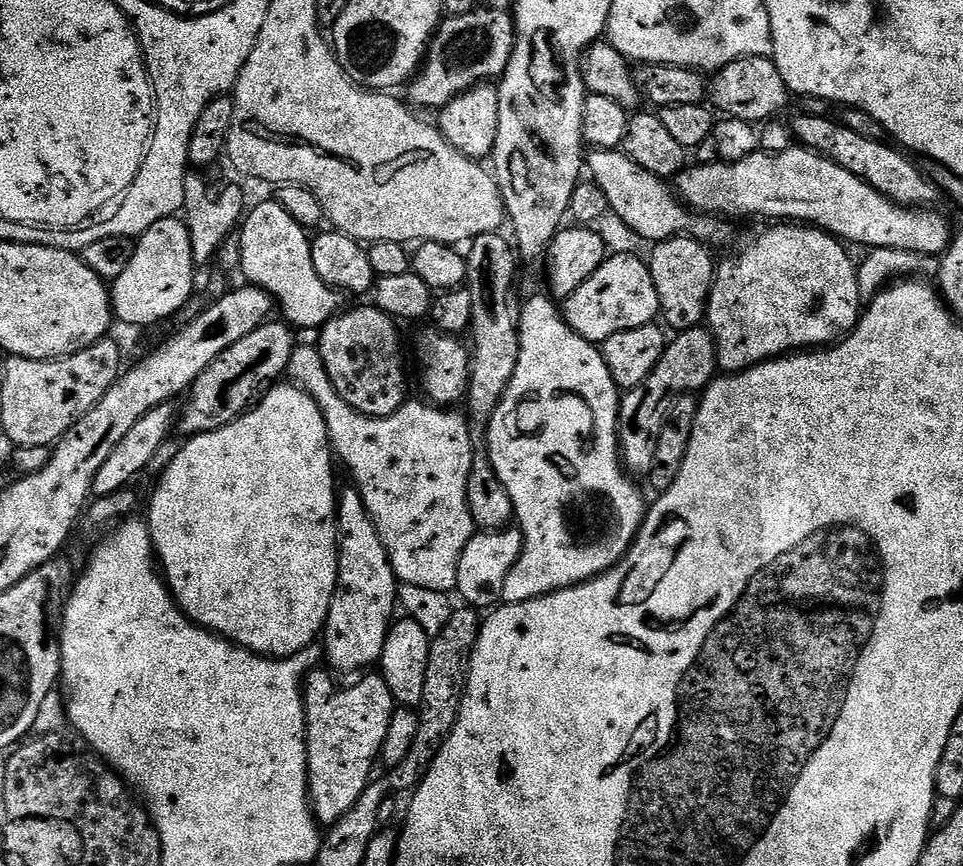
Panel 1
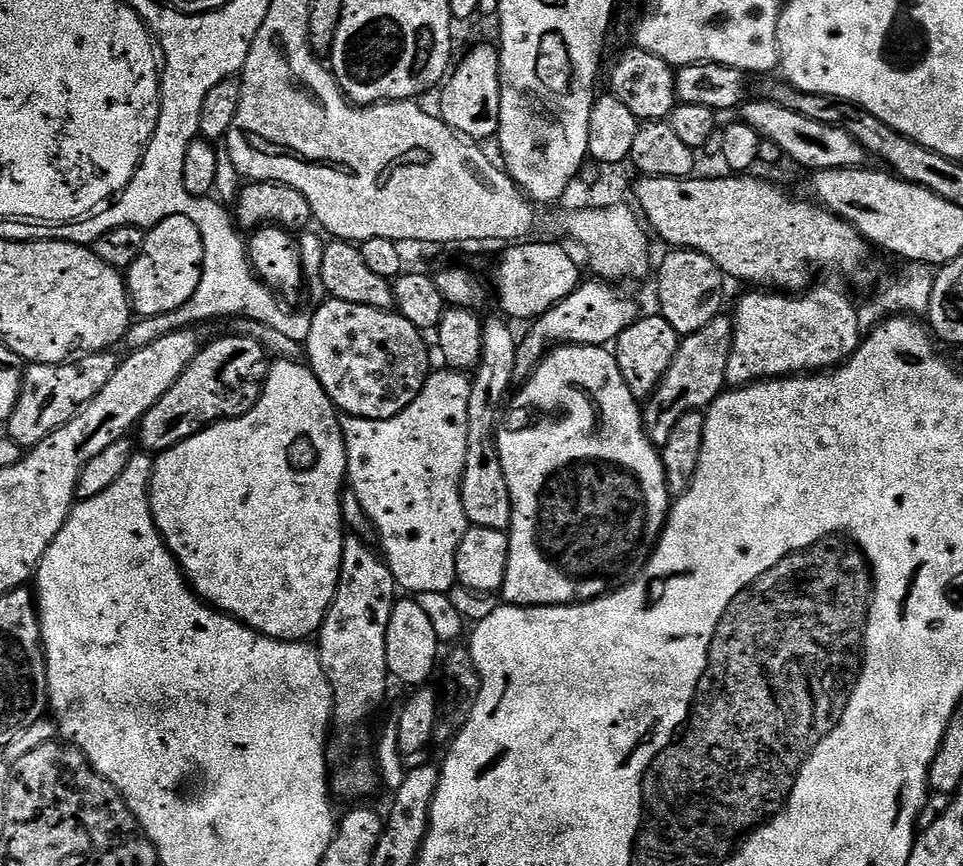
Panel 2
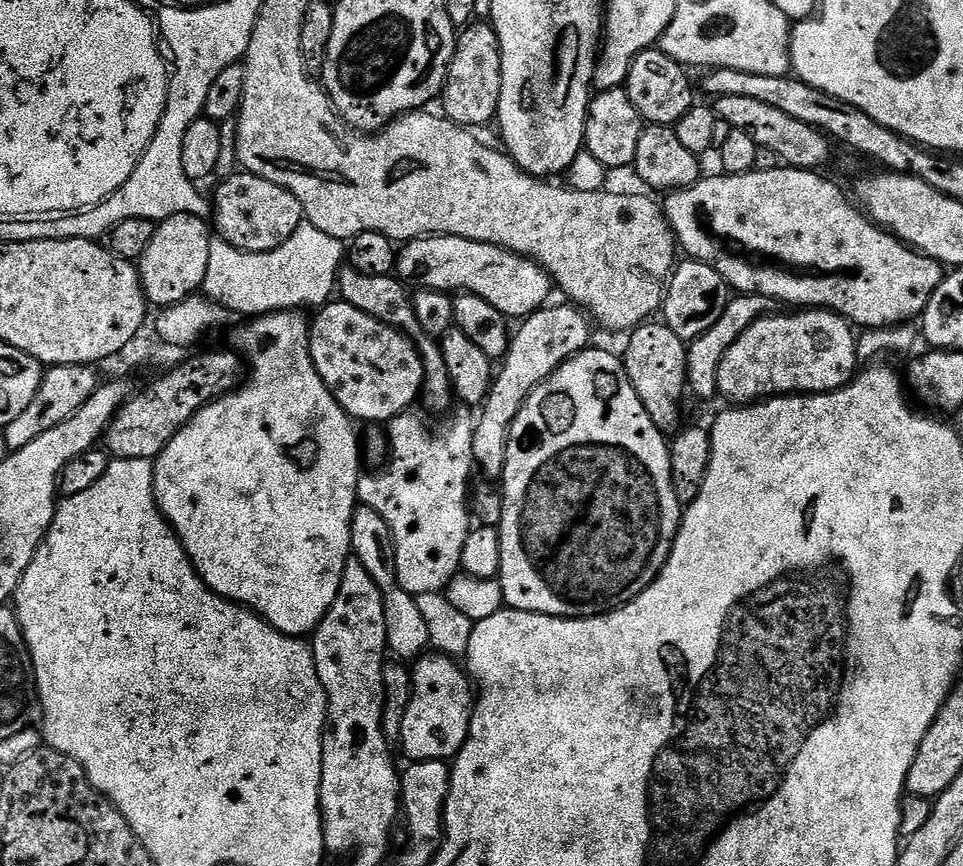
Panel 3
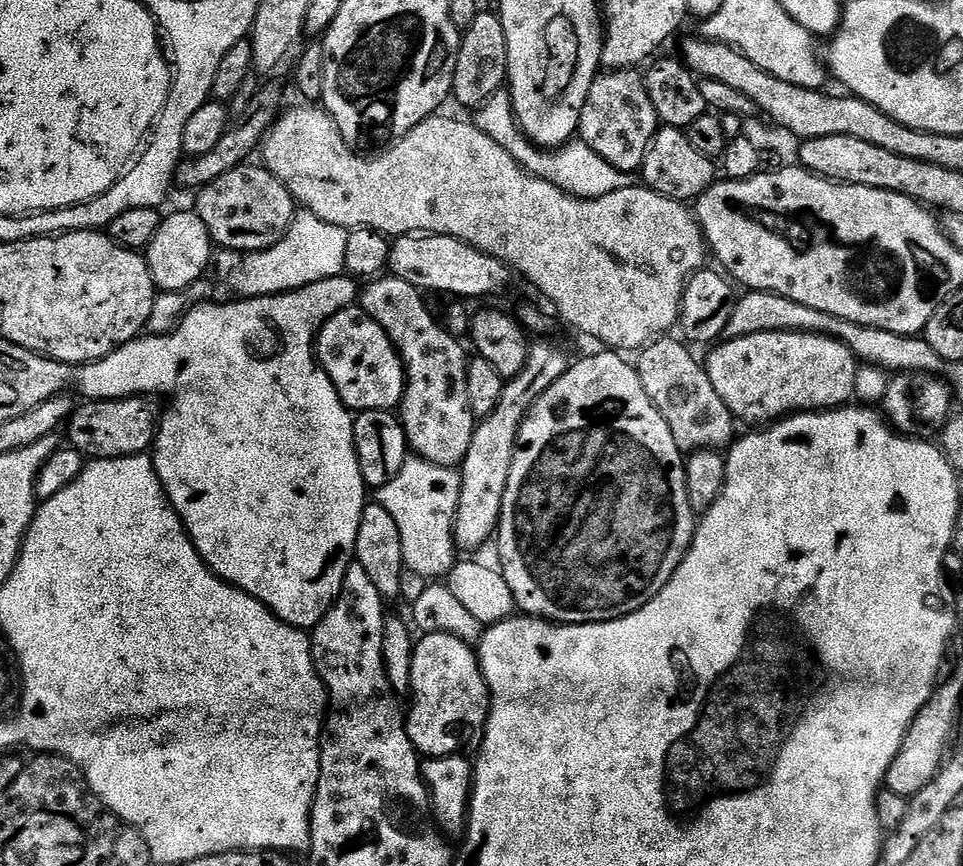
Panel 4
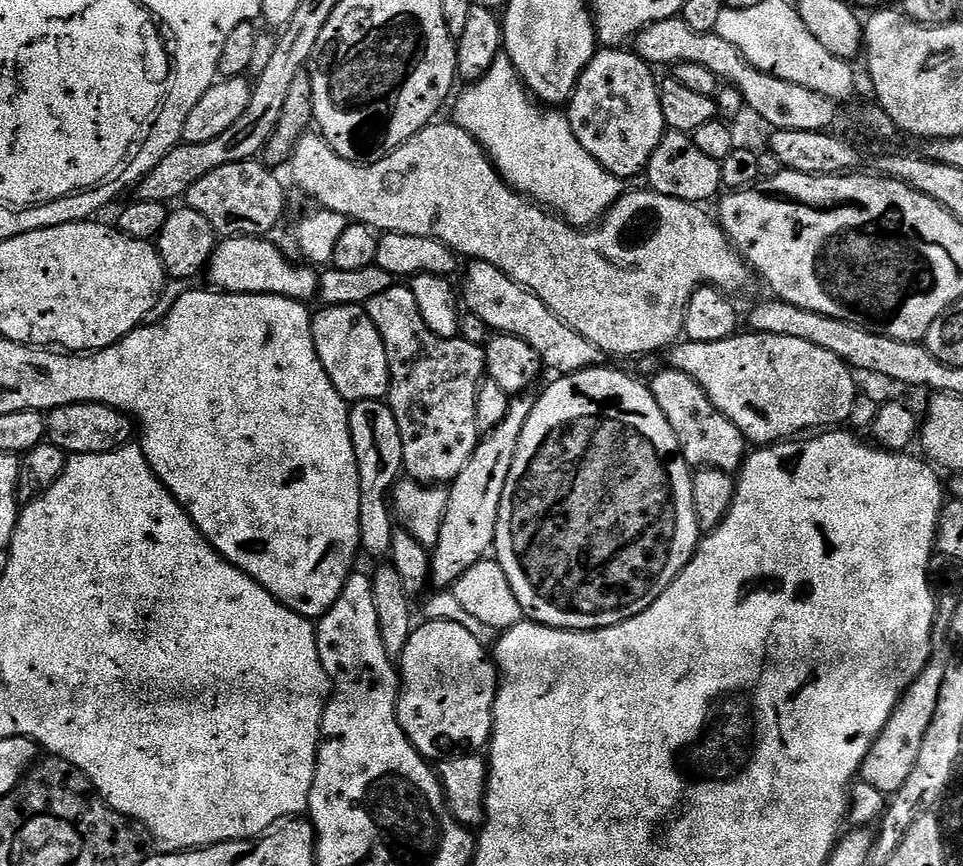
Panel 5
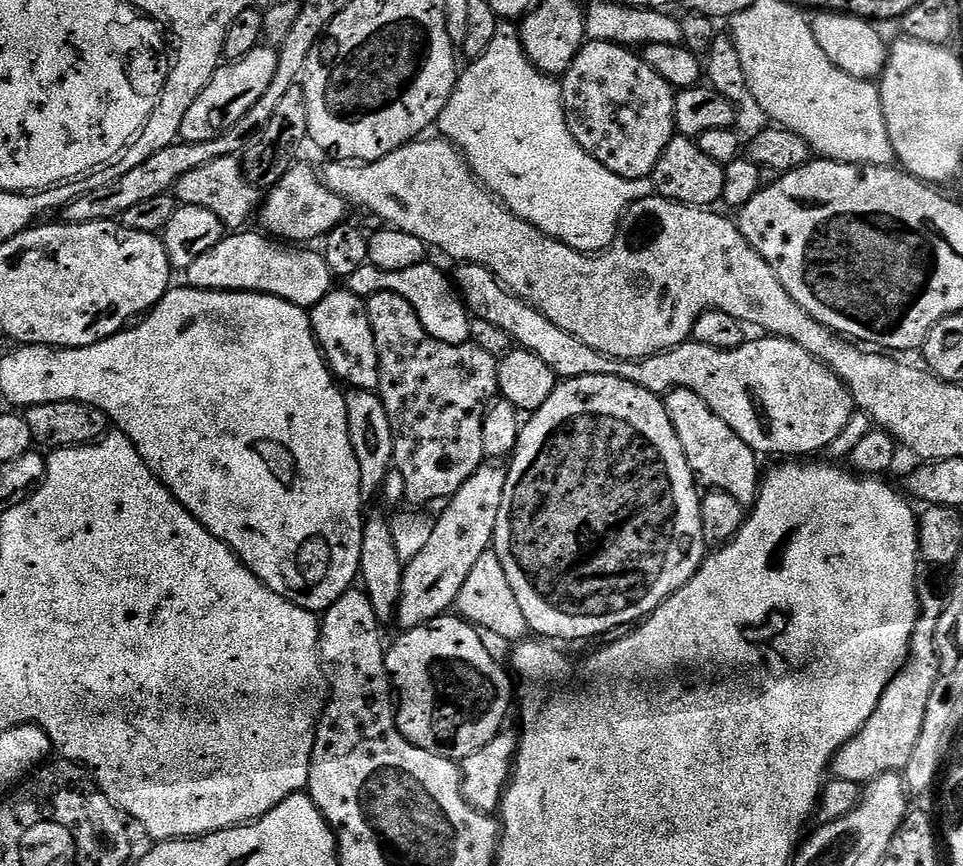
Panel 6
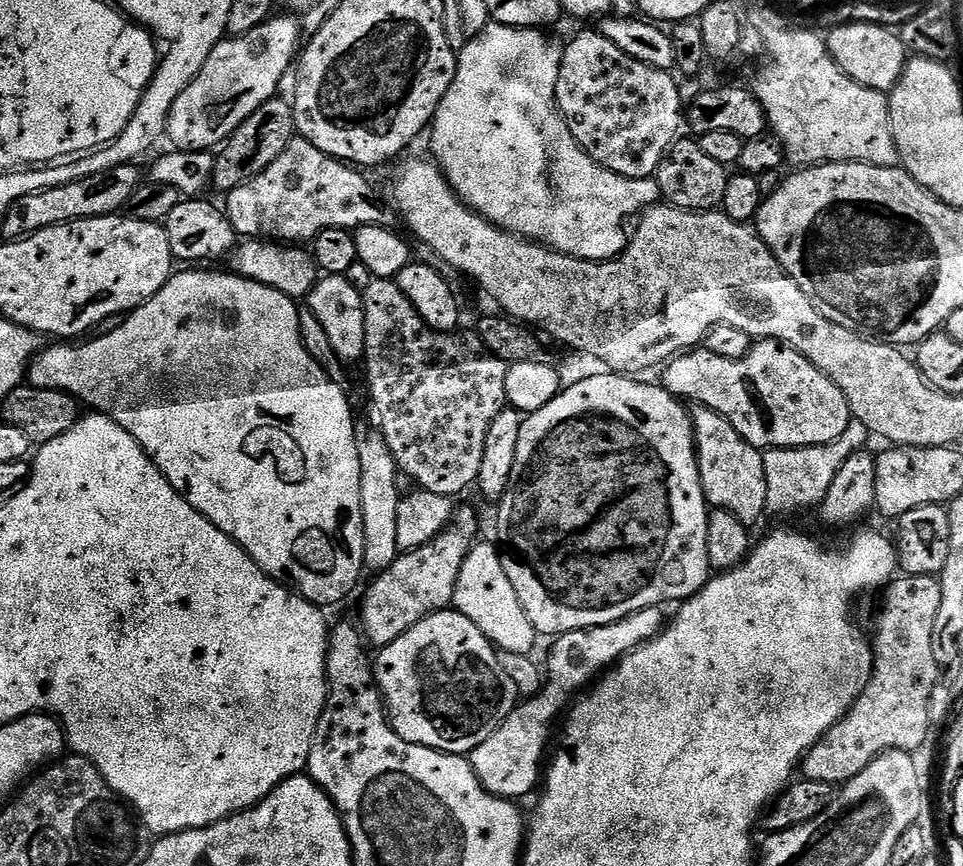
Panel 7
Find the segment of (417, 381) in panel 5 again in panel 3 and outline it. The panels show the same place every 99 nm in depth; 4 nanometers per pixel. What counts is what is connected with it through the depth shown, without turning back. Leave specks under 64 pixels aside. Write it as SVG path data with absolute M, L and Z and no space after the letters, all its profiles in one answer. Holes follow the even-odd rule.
M350 266L340 269L339 299L354 305L358 310L362 310L374 318L378 318L378 322L382 322L391 328L397 328L398 331L403 332L404 335L409 336L414 341L416 349L420 351L422 366L424 367L422 404L425 404L432 412L445 411L444 413L447 413L453 407L454 393L448 367L446 366L446 358L442 354L439 343L433 337L424 335L422 326L418 322L418 314L414 314L413 297L410 292L408 296L407 291L409 292L409 289L395 275L362 274L354 271Z

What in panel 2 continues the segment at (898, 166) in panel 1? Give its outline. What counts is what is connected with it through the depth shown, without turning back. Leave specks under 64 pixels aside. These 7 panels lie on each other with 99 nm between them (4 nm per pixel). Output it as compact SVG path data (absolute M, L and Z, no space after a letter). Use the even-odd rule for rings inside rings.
M749 99L739 109L739 119L755 130L761 140L769 140L782 146L785 157L804 168L812 168L813 173L825 170L838 170L839 168L863 168L866 164L866 153L863 146L846 130L838 126L830 126L818 122L814 118L802 118L794 110L786 110L786 106L776 104L770 99Z

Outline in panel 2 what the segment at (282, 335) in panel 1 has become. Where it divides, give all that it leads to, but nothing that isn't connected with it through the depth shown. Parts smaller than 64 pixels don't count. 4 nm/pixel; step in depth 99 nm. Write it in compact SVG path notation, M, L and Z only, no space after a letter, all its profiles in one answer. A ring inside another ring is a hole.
M220 336L209 344L207 341L180 375L178 382L174 382L174 386L170 386L170 390L166 390L166 394L162 394L162 398L158 398L158 402L154 402L152 409L140 420L138 433L140 432L140 444L144 447L141 449L148 454L159 454L219 420L233 420L246 415L260 401L269 367L267 350L252 336Z

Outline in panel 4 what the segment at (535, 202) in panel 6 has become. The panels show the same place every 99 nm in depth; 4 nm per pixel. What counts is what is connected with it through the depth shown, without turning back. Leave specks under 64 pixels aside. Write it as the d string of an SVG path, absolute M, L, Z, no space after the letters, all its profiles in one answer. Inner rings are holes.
M507 91L496 92L475 113L475 116L476 127L490 134L490 138L494 138L498 146L505 148L528 173L558 186L563 192L568 192L579 200L602 198L614 190L633 187L634 180L629 173L620 172L614 166L610 166L606 158L594 154L594 150L590 150L590 146L586 143L569 142L551 150L537 148L516 123L516 116L512 113L512 99Z

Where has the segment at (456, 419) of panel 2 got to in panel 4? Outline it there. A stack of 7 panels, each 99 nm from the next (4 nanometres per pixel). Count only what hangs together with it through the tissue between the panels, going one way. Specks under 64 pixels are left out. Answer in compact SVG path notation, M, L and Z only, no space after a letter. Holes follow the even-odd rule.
M412 454L407 457L397 477L379 488L378 496L379 505L398 526L405 569L428 578L424 580L438 580L449 574L458 556L455 542L460 497L459 471L426 462Z

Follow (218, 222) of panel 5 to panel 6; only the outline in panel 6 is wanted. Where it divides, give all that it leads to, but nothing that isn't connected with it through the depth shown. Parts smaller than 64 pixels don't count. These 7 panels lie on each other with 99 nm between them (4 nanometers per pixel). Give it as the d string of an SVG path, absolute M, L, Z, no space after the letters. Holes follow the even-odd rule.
M223 156L214 162L206 162L206 166L198 166L198 170L190 170L178 178L174 189L174 196L181 205L202 206L210 210L210 214L218 214L225 229L244 230L253 223L262 203L262 192L257 185L249 180L244 165L236 156Z

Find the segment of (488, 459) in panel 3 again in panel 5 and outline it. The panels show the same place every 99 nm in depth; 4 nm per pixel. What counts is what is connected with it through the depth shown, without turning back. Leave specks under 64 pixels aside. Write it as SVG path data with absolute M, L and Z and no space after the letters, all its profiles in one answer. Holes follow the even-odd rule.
M521 394L513 396L506 418L498 424L493 432L487 433L474 450L470 462L466 462L466 470L453 480L448 492L448 509L442 522L442 534L431 549L432 580L440 590L451 589L470 566L485 559L493 551L498 526L498 510L502 502L502 490L506 486L506 478L510 478L510 466L514 466L514 454L518 446L518 438L526 427L526 418L530 418L530 410L534 410L536 396Z

